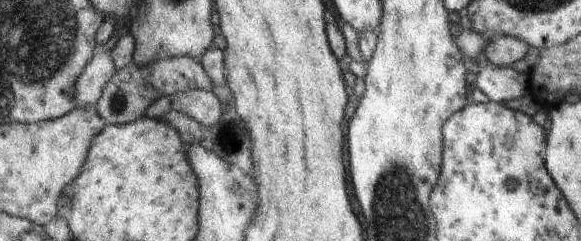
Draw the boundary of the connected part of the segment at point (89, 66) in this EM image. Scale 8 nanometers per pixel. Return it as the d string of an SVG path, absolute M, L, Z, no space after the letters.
M97 45L93 53L92 59L86 64L76 83L76 93L74 93L76 107L96 105L102 95L102 89L115 72L108 49L103 45Z

